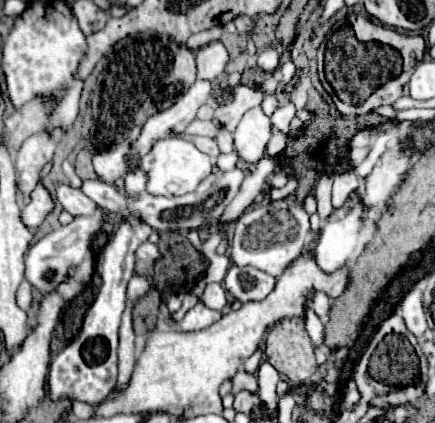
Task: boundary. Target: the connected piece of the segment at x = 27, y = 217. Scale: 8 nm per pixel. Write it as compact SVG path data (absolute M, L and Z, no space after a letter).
M52 162L44 166L40 174L40 181L35 188L35 194L31 194L31 202L23 208L23 222L27 228L37 228L45 220L45 216L53 210L53 200L42 184L51 168Z

